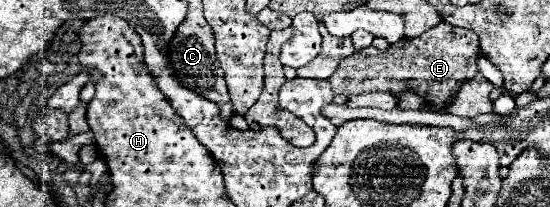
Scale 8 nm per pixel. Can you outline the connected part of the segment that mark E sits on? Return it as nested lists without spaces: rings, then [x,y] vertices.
[[[440,22],[424,36],[418,36],[414,40],[402,38],[398,40],[398,44],[386,50],[376,50],[374,46],[368,46],[354,52],[352,56],[344,58],[344,62],[340,62],[338,70],[330,76],[330,84],[334,94],[346,98],[366,92],[390,92],[392,96],[400,98],[402,94],[414,92],[422,98],[428,98],[428,102],[436,106],[434,112],[444,114],[440,106],[444,106],[444,102],[448,102],[448,98],[452,98],[452,94],[460,90],[462,82],[480,74],[476,60],[478,36],[472,30],[454,28],[446,22]]]

